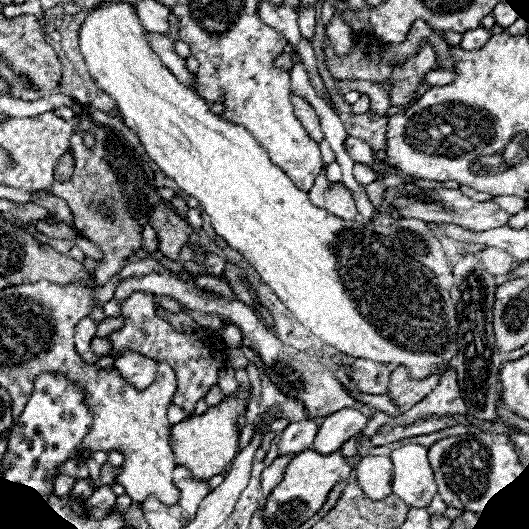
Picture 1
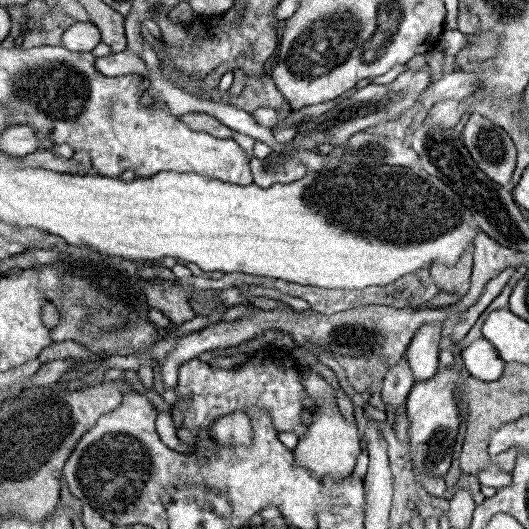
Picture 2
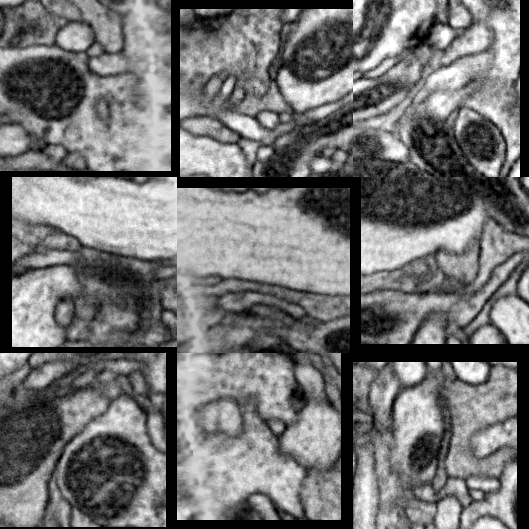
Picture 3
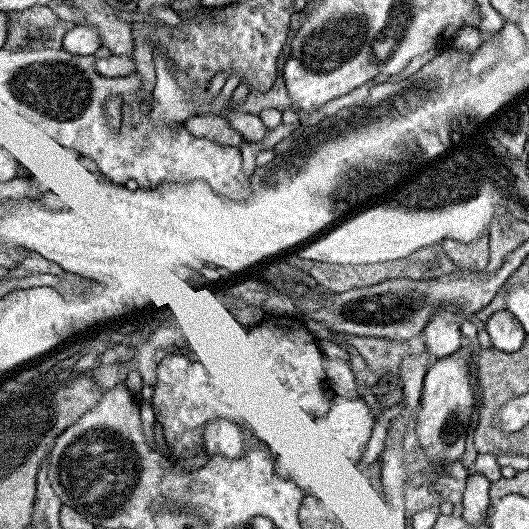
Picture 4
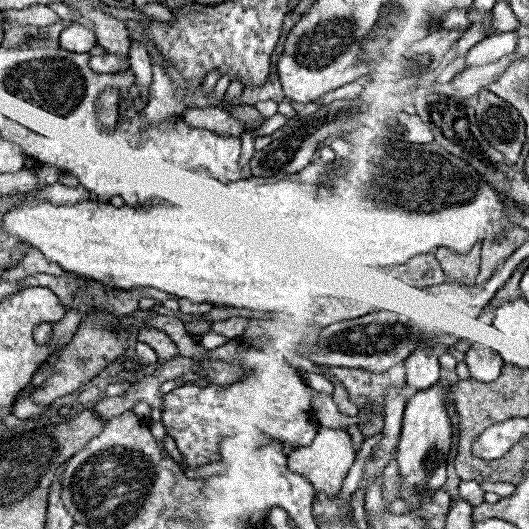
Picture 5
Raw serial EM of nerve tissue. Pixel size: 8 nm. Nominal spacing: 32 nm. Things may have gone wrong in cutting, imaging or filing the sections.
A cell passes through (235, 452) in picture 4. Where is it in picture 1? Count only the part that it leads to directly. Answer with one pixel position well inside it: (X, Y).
(138, 370)

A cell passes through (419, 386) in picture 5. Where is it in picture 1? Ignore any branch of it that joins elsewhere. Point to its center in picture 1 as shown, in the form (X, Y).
(333, 430)

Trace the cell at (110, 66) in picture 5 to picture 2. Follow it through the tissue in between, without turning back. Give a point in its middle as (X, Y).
(127, 64)

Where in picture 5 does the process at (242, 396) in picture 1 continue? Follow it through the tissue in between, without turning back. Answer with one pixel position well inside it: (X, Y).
(325, 464)

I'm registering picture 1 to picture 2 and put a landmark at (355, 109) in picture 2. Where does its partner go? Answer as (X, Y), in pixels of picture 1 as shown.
(433, 200)

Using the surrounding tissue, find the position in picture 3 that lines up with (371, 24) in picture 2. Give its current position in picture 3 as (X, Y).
(361, 18)

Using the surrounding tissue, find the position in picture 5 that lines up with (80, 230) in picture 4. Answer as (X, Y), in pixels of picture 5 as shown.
(83, 226)

